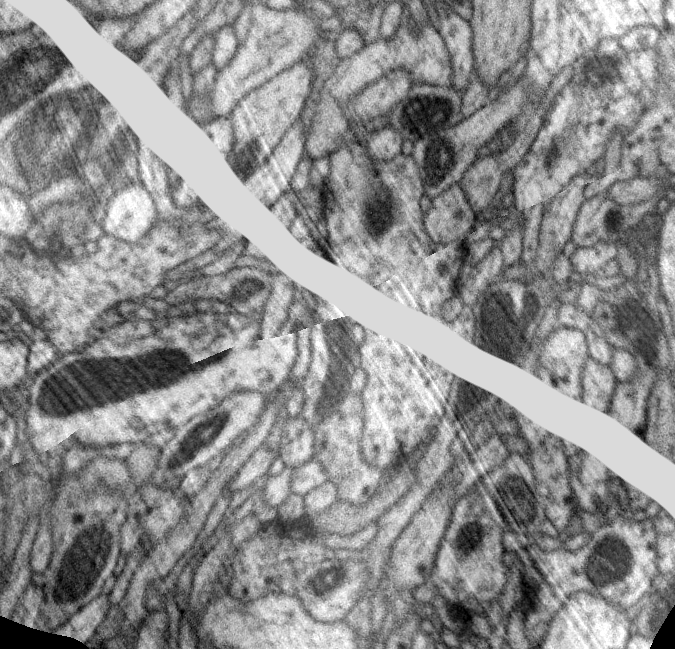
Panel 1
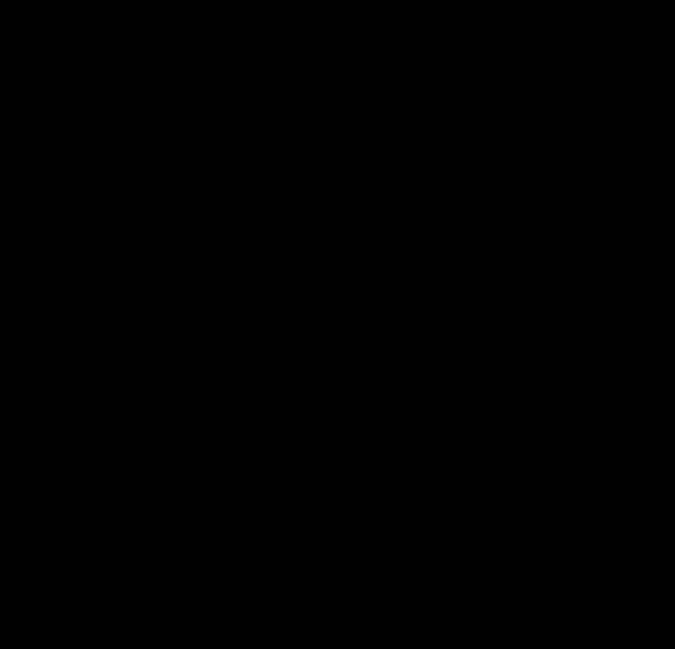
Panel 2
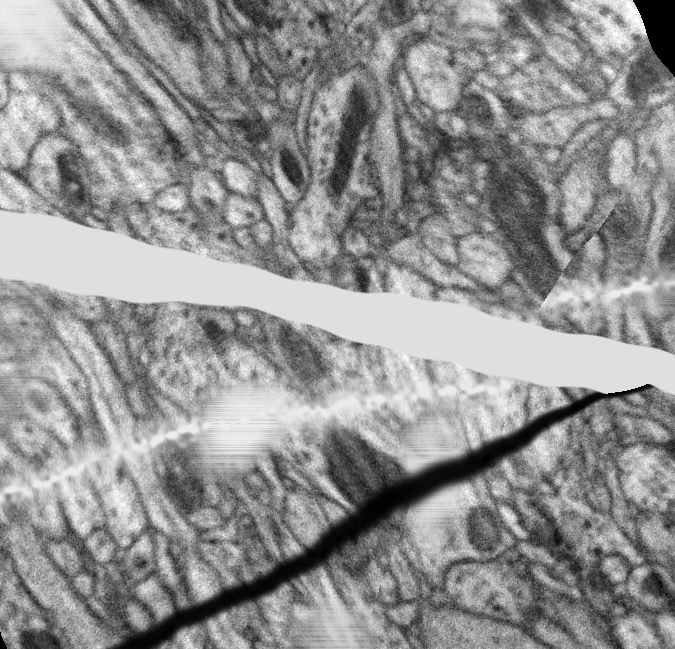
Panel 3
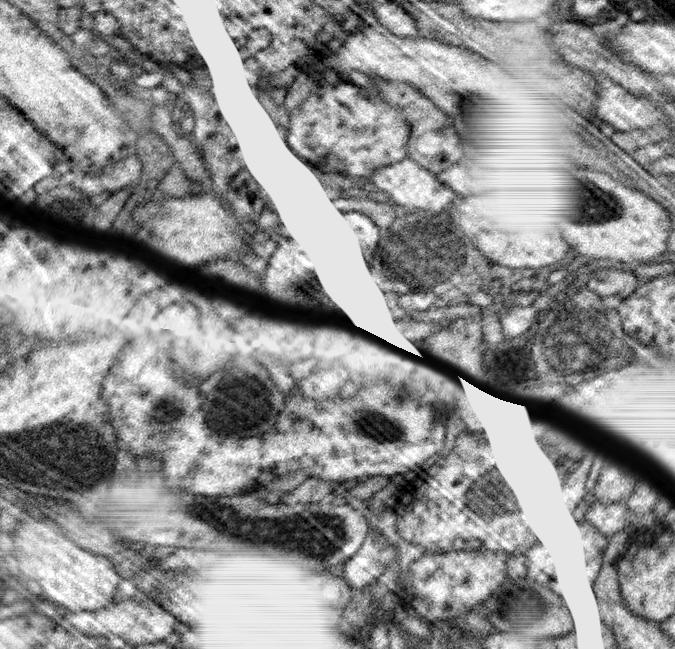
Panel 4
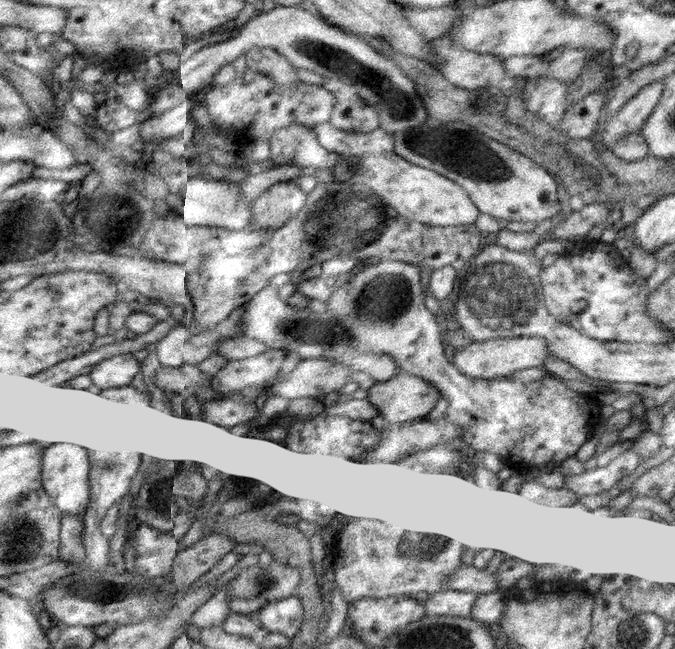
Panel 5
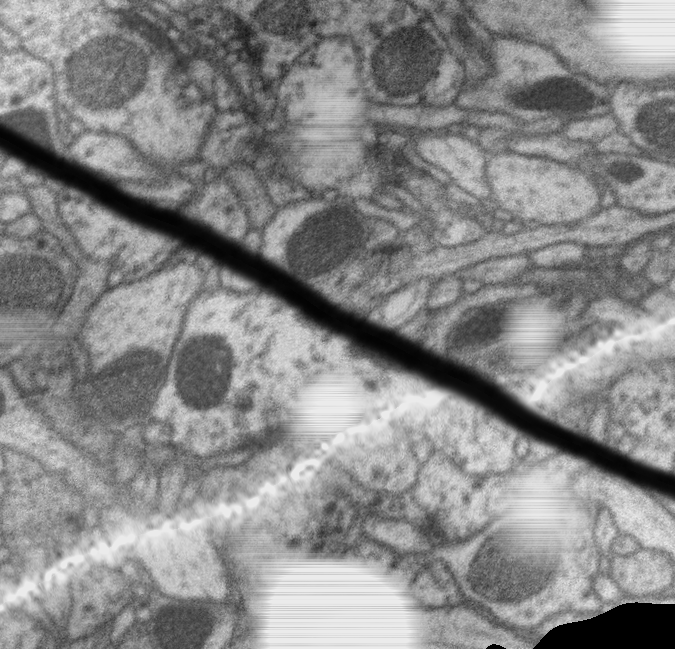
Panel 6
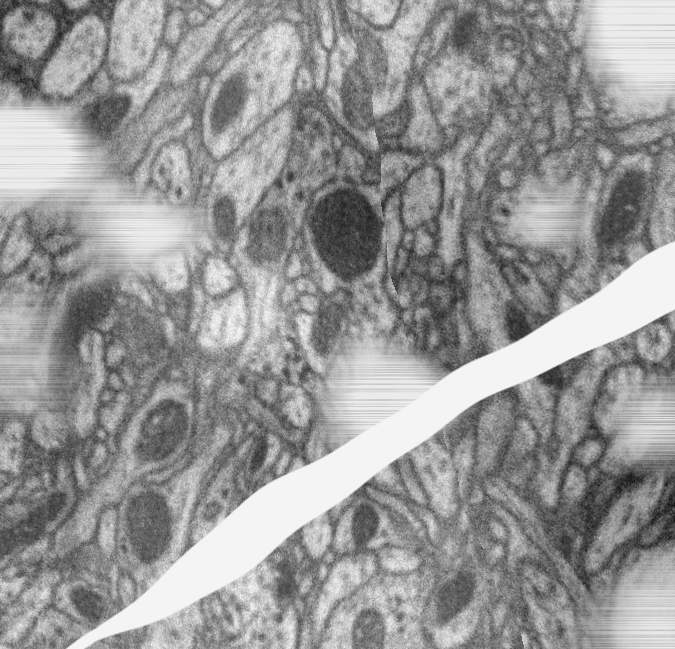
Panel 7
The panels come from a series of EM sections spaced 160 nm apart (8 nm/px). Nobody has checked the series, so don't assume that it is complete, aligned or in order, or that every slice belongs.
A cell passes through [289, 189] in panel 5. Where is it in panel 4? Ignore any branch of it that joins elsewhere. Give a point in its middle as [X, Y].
[300, 273]

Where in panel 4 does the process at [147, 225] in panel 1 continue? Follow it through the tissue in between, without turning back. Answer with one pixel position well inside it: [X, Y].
[409, 186]

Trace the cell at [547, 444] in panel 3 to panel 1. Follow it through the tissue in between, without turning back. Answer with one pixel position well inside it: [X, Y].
[269, 40]

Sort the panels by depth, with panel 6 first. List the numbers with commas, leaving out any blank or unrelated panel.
6, 4, 5, 7, 3, 1

